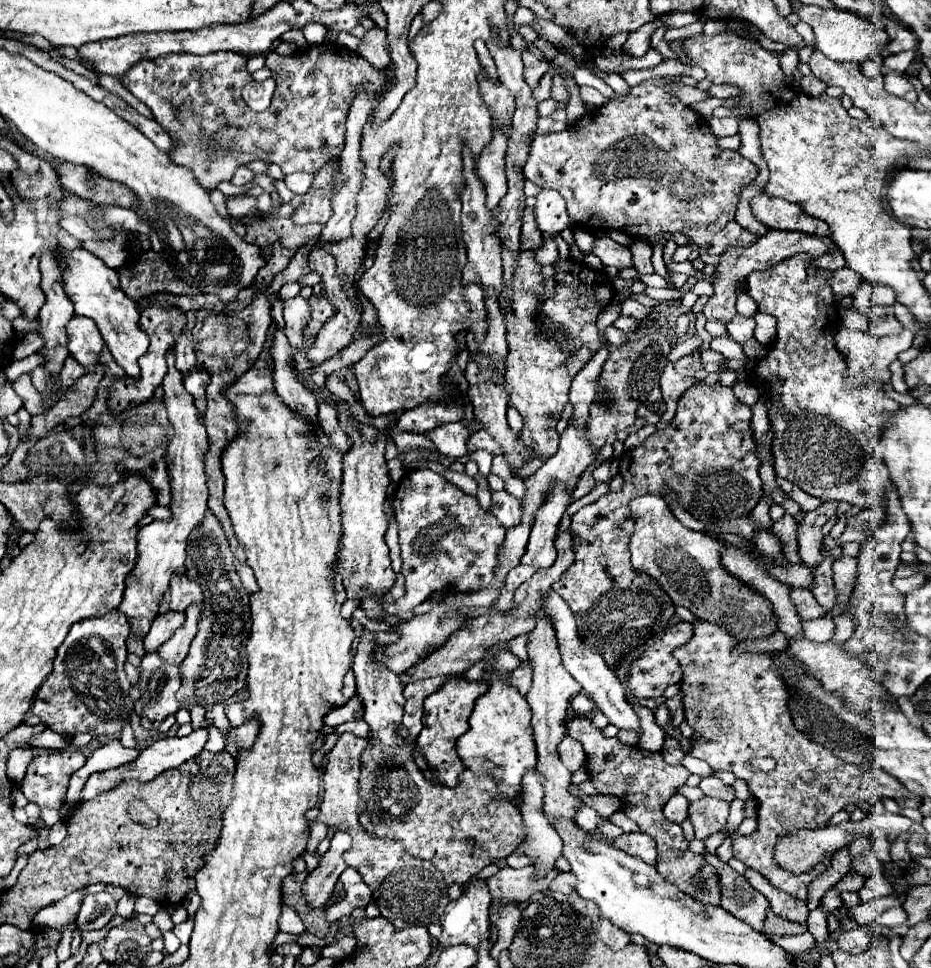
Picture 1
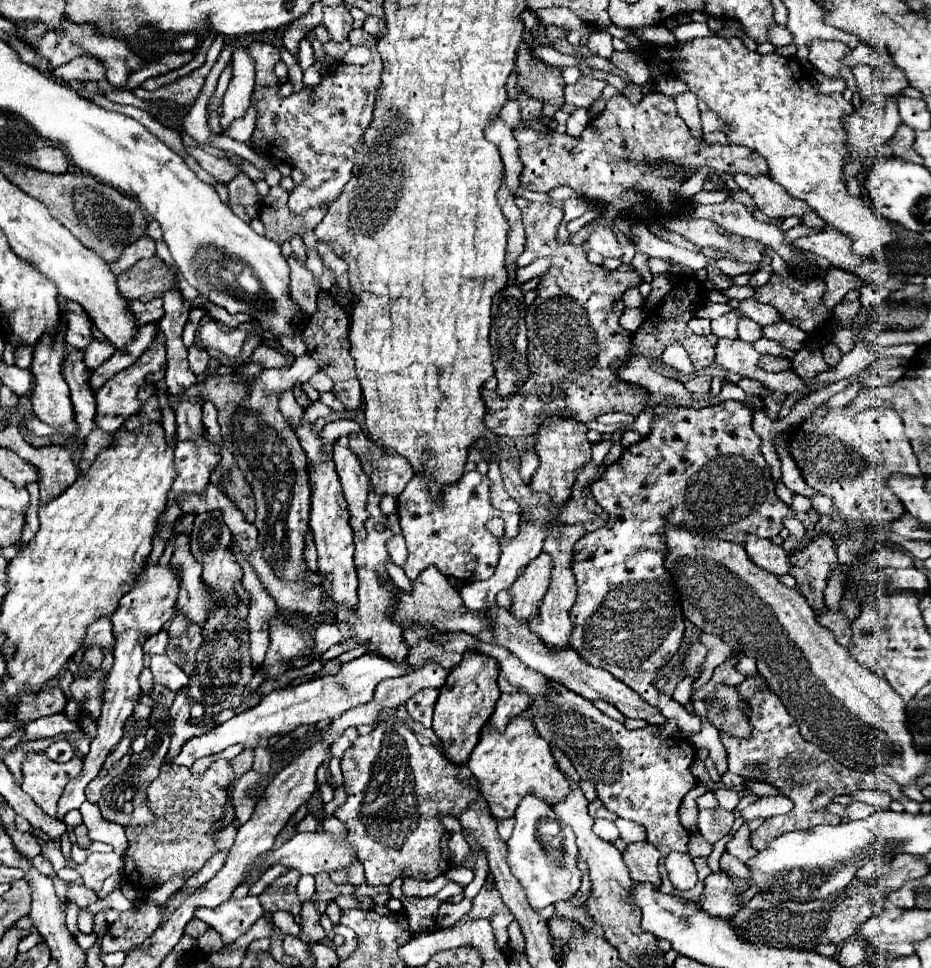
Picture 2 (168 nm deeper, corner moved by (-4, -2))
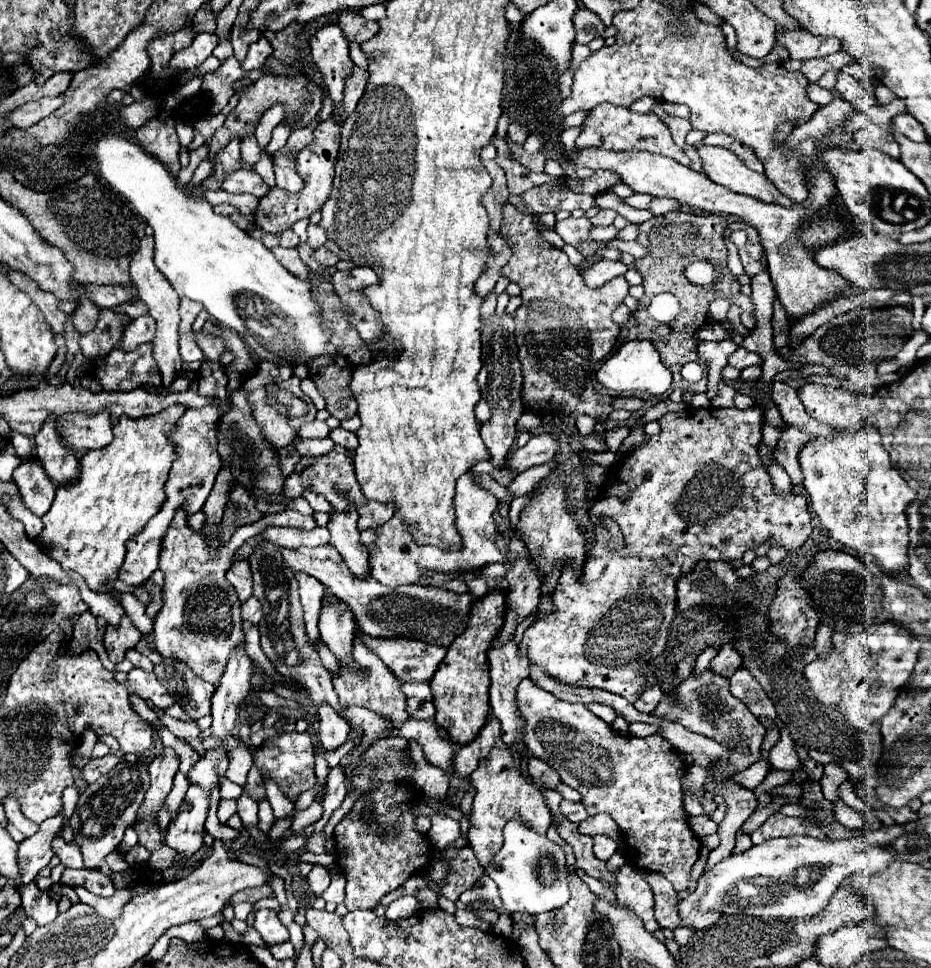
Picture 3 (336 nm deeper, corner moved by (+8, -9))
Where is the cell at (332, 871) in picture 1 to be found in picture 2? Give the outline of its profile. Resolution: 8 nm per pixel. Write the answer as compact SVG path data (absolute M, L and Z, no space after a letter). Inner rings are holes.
M308 899L308 901L302 905L300 919L302 919L302 933L304 933L304 937L308 937L310 943L318 943L320 939L326 937L322 925L320 925L320 913L318 913L318 909L316 909L314 899Z

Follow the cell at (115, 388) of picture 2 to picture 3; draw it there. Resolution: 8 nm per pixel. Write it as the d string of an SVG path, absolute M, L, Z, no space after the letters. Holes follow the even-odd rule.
M108 410L94 414L94 416L86 416L86 414L80 414L80 412L64 414L64 416L60 416L60 432L64 434L64 446L72 446L72 450L76 450L76 452L104 448L112 442L110 414L108 414Z

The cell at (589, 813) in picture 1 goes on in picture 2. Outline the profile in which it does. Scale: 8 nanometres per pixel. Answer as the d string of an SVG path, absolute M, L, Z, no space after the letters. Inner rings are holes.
M596 819L594 821L594 833L596 835L600 835L604 841L614 841L614 839L618 839L618 829L616 829L616 825L612 823L612 821L606 821L606 819Z

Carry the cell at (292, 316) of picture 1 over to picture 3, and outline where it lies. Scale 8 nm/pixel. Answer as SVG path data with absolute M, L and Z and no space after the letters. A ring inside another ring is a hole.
M276 246L276 248L272 248L272 254L278 258L278 262L280 262L286 270L290 270L292 274L296 274L298 278L306 278L306 276L308 276L308 266L300 260L296 248Z

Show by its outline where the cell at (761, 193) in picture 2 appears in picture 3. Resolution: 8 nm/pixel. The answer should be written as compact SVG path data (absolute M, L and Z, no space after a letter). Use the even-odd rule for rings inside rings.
M692 146L702 162L702 172L716 184L722 184L738 194L754 196L762 202L772 202L780 206L792 206L794 202L780 194L780 190L766 178L750 170L736 154L722 146Z

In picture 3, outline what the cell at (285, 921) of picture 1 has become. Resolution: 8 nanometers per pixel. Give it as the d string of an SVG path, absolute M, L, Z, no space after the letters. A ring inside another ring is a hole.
M258 910L254 928L260 932L262 940L270 946L288 940L288 930L282 926L282 922L278 920L278 914L274 910Z

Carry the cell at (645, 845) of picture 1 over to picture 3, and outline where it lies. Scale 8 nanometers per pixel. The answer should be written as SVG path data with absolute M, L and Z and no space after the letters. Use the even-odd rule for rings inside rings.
M630 862L624 864L616 874L616 898L620 906L628 906L638 918L642 918L648 932L658 930L658 922L654 920L654 898L652 888L644 880L644 872L640 872Z

